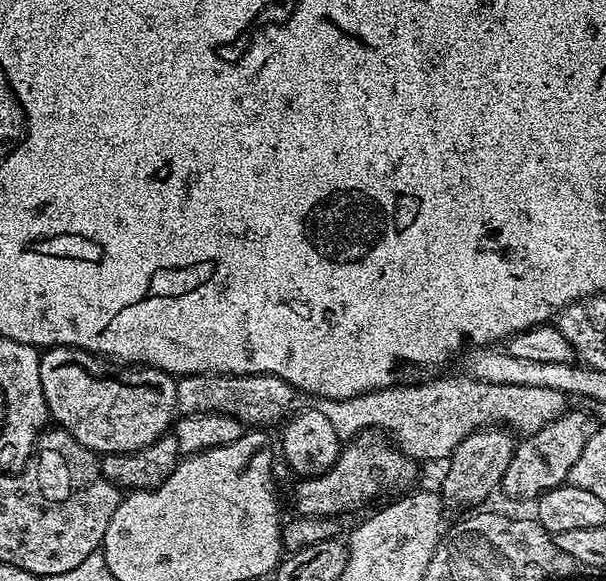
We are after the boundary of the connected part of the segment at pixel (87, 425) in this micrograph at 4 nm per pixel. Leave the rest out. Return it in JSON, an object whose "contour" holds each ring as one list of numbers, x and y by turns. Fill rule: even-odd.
{"contour":[[55,345,53,349,43,350,40,355,42,395,46,399,49,418,59,428,74,435,78,443,98,455,133,453,142,447,153,445,159,437,165,436,173,428,178,417,177,378,171,373,147,367,124,367,120,374,116,374,111,368,115,369,105,358,69,345]]}

